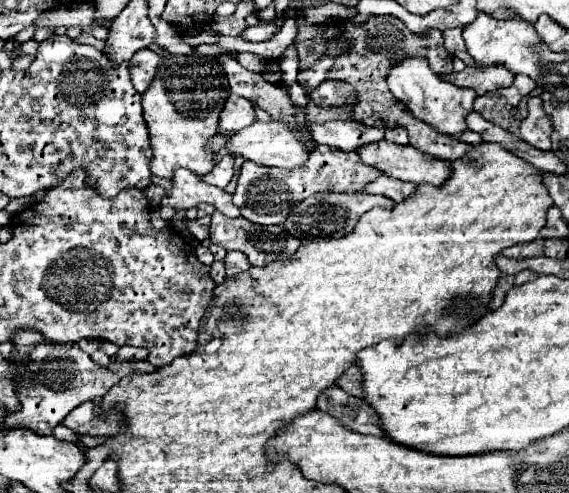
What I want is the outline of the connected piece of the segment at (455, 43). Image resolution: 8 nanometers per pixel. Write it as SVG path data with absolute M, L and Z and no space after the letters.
M454 27L454 29L444 31L444 47L446 47L450 53L466 51L464 39L462 39L462 27Z

